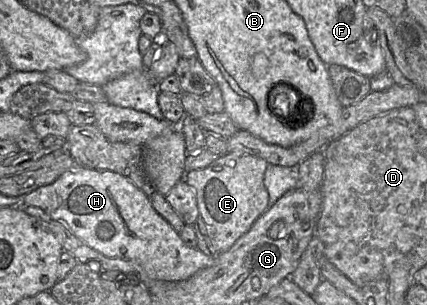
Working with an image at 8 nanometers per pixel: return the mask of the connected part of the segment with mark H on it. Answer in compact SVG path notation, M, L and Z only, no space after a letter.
M85 167L71 169L64 172L52 184L25 195L21 205L42 209L53 220L66 225L90 248L108 258L120 258L137 263L153 280L172 282L187 280L198 271L210 267L216 258L205 255L199 249L188 247L180 234L153 208L149 196L129 179L110 170Z

